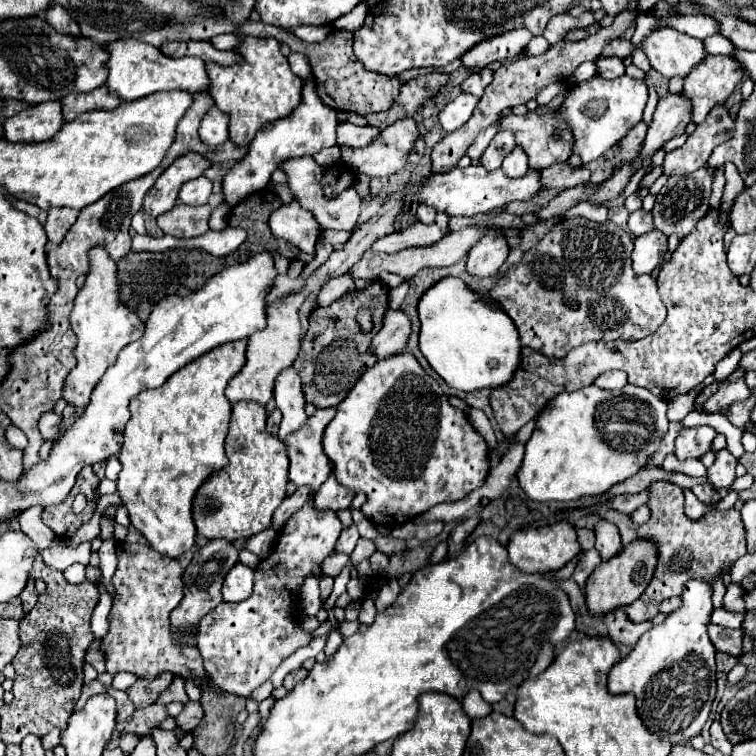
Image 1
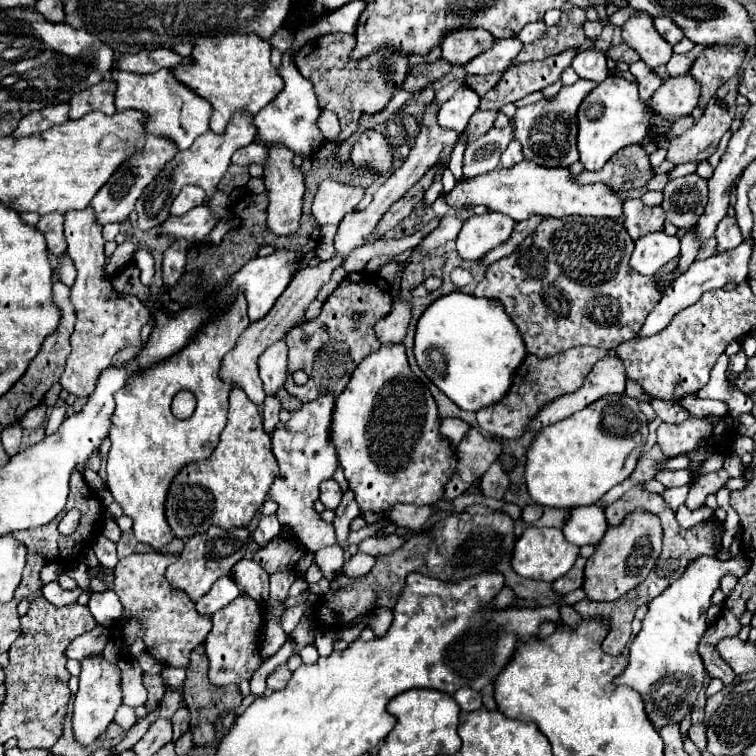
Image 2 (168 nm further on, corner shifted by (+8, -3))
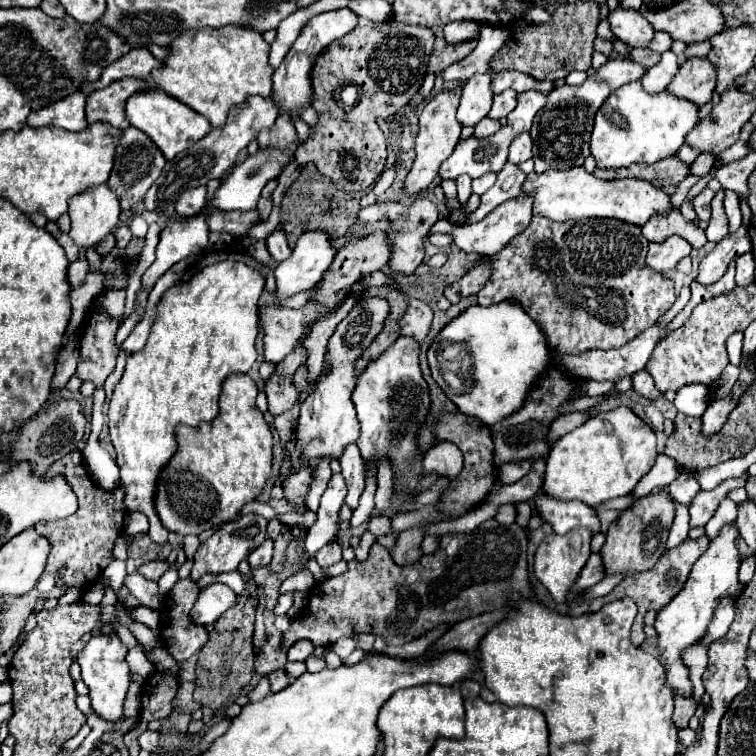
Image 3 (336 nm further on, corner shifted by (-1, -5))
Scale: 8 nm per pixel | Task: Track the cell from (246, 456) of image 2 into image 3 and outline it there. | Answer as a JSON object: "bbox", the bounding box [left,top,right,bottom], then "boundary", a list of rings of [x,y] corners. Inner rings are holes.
{"bbox":[154,372,272,536],"boundary":[[[240,372],[230,374],[228,380],[224,380],[222,384],[222,394],[218,398],[220,400],[218,416],[208,424],[200,424],[198,428],[188,426],[176,428],[178,450],[172,456],[172,460],[162,468],[154,494],[156,514],[164,524],[164,528],[168,528],[170,532],[178,532],[182,536],[200,534],[208,528],[216,528],[224,522],[230,522],[236,518],[238,510],[244,504],[252,502],[262,492],[272,472],[272,432],[264,422],[262,412],[254,404],[256,396],[258,388],[248,374]]]}

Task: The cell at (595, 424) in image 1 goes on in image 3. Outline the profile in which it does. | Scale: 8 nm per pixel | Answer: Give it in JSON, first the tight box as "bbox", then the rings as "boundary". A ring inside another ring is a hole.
{"bbox":[544,406,656,506],"boundary":[[[620,406],[592,416],[588,422],[554,442],[546,462],[544,492],[560,500],[580,500],[588,506],[628,496],[640,478],[650,472],[656,456],[656,436],[652,428],[630,408]]]}

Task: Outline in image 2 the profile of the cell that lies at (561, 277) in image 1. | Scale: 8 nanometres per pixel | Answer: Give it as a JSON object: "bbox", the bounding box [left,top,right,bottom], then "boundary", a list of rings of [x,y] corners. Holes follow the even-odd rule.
{"bbox":[475,216,661,358],"boundary":[[[591,216],[545,218],[539,224],[539,234],[535,230],[511,256],[505,256],[487,268],[485,278],[475,288],[475,296],[499,300],[519,328],[527,354],[535,354],[537,358],[549,358],[575,346],[611,350],[639,334],[647,314],[661,298],[655,278],[643,276],[629,266],[631,252],[633,240],[615,220]]]}

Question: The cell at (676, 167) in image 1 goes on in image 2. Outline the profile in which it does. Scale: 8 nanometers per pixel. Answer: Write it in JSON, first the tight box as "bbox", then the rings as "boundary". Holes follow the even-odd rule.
{"bbox":[667,78,739,166],"boundary":[[[731,78],[727,80],[727,84],[723,84],[717,94],[709,100],[707,108],[703,110],[703,116],[681,136],[677,136],[675,140],[669,142],[669,150],[667,150],[667,160],[675,166],[679,164],[689,164],[689,162],[703,162],[707,160],[719,146],[723,134],[731,128],[731,122],[735,118],[735,96],[737,96],[737,86],[739,86],[739,78]]]}

